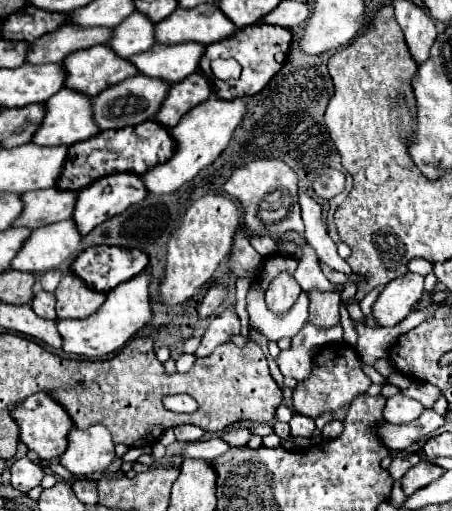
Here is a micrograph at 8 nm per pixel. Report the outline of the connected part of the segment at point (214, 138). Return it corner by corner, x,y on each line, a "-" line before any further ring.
211,95
207,101
199,103
191,111
187,111
173,129
167,129
167,133
177,143
175,155
171,155
171,159
167,163
161,163
161,165
153,167
151,171
147,171
145,175
141,175
145,189
149,193
173,193
183,183
191,181
203,167
211,165
221,155
223,147
227,147
235,127
241,123
245,113
247,113
245,103
241,99
223,101
223,99
217,99
215,95

